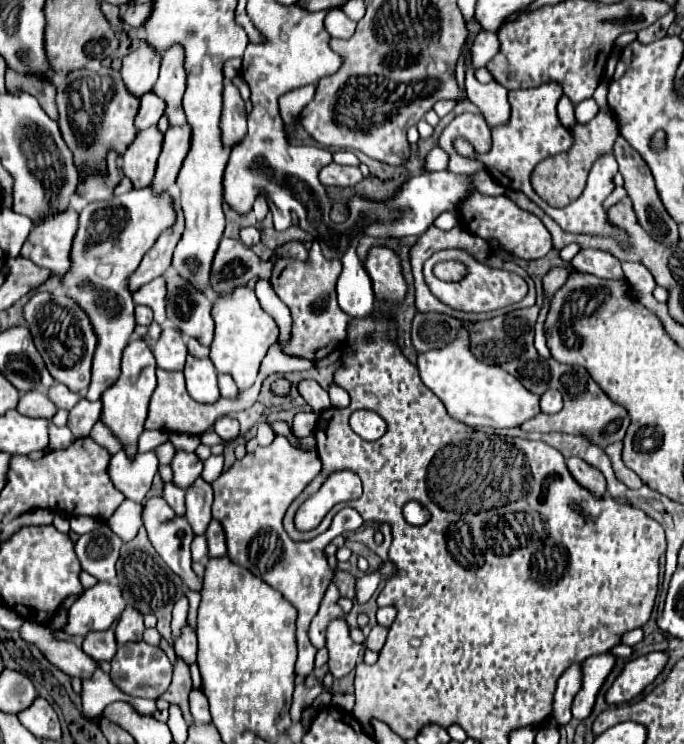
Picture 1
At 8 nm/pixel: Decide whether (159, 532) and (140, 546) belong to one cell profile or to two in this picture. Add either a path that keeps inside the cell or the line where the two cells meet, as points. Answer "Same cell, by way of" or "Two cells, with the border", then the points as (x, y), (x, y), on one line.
Two cells, with the border (143, 527), (146, 529), (154, 550), (162, 557), (163, 563), (166, 563), (170, 570), (175, 575), (178, 575), (179, 579), (183, 580), (183, 583)

